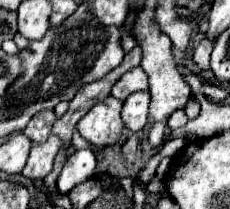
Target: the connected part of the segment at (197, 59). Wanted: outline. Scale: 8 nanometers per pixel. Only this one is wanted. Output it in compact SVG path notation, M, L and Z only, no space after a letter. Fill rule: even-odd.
M202 40L198 44L198 48L194 50L192 54L192 62L198 70L208 70L208 62L210 62L210 52L212 52L212 44L214 42L208 42L208 40Z

